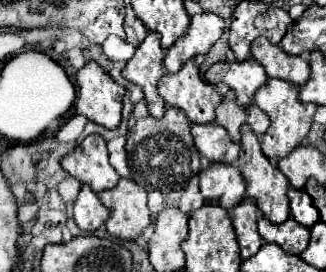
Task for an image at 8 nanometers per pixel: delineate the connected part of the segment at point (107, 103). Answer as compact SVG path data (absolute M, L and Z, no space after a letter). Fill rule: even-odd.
M86 63L78 75L78 99L76 99L76 113L88 117L90 121L106 127L116 129L120 125L122 113L122 99L126 89L96 63Z

